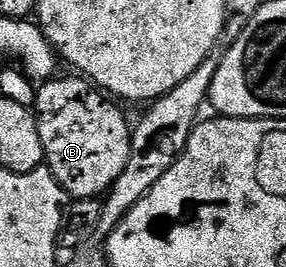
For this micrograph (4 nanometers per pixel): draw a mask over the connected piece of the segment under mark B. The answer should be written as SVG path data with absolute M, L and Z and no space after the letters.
M70 74L64 80L52 78L40 83L37 88L35 105L35 121L37 134L41 134L43 159L45 166L51 171L55 181L63 187L68 197L75 200L94 200L111 191L111 187L121 178L125 166L129 162L131 149L132 125L127 125L118 103L112 102L95 85L78 75Z

